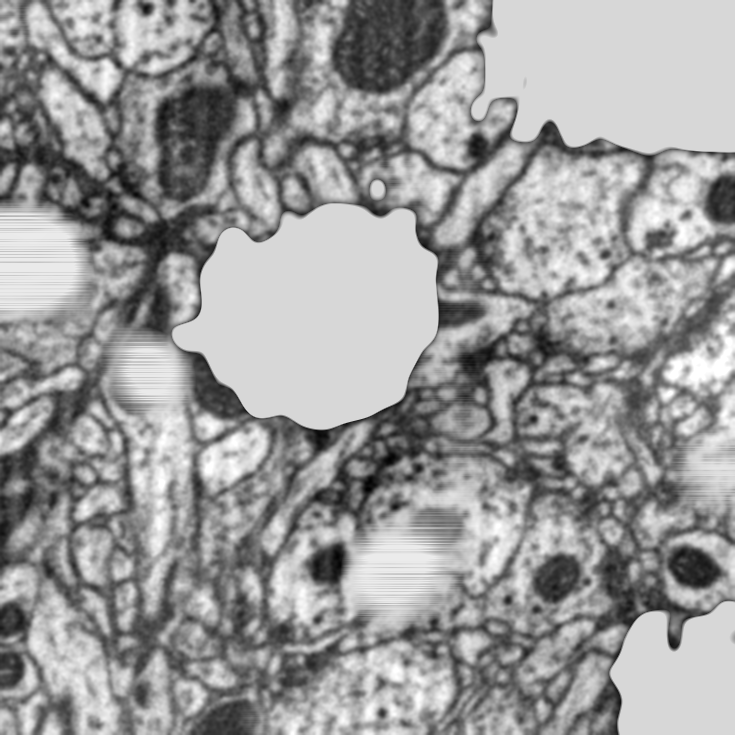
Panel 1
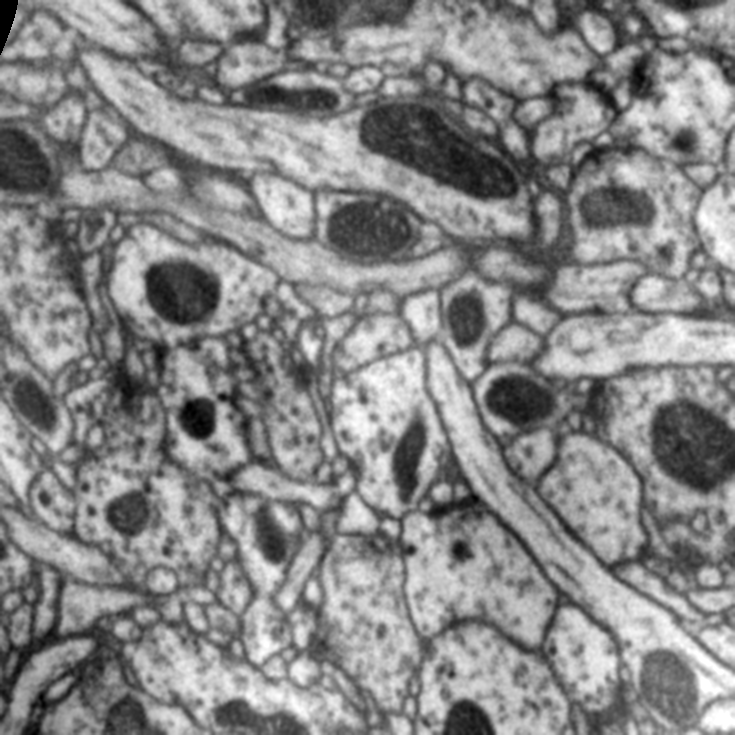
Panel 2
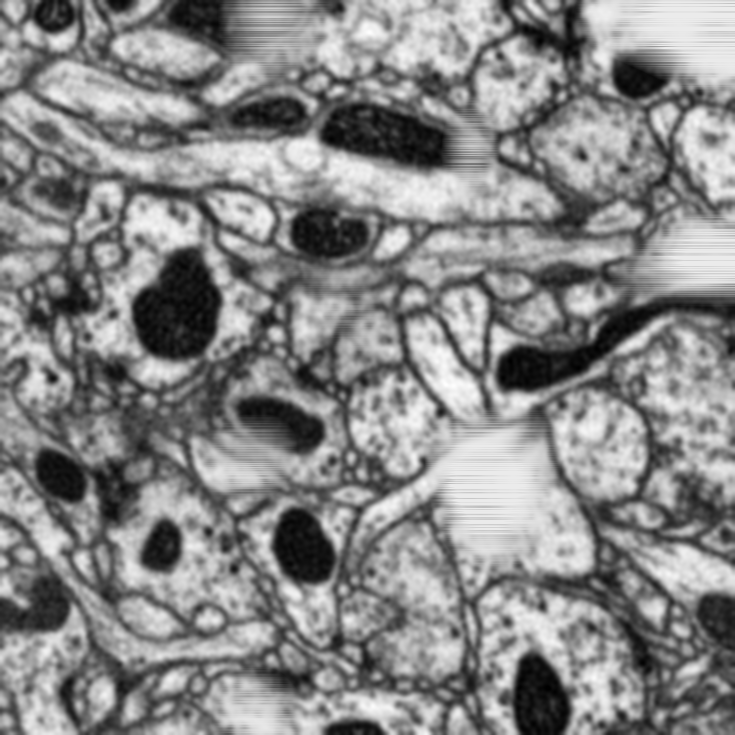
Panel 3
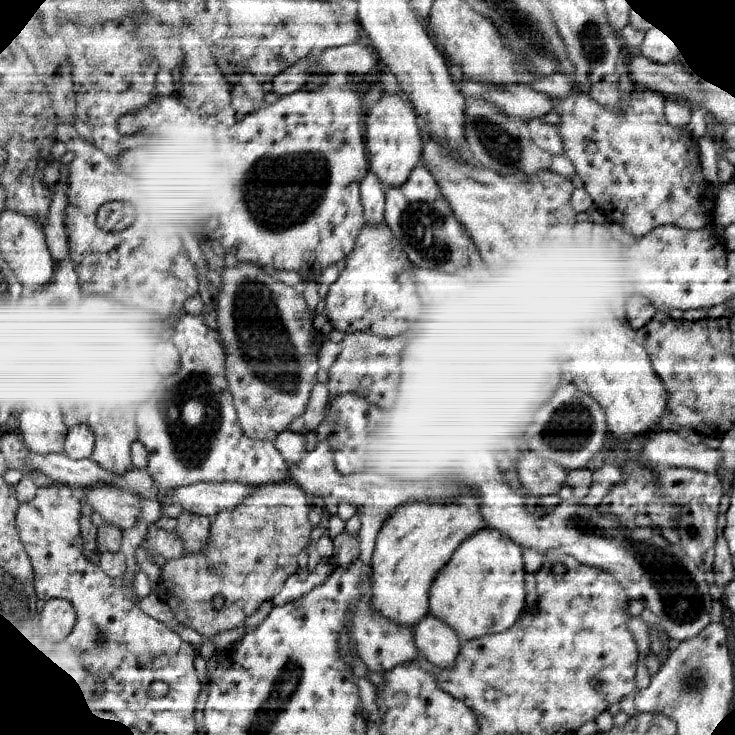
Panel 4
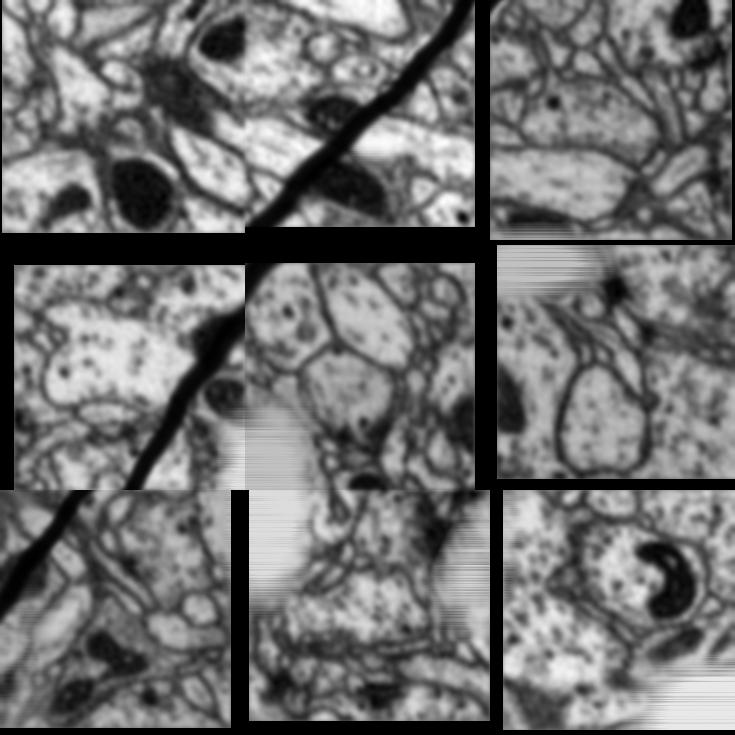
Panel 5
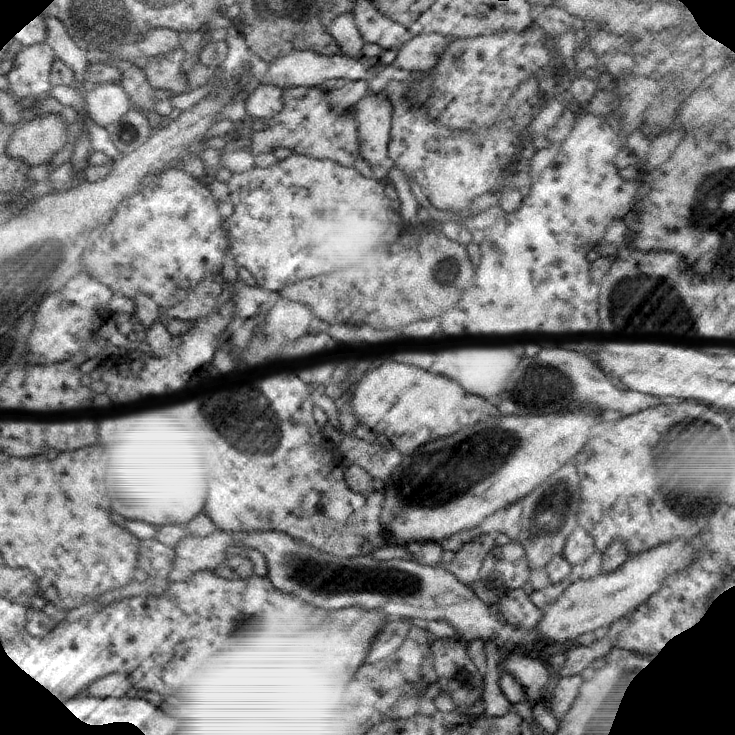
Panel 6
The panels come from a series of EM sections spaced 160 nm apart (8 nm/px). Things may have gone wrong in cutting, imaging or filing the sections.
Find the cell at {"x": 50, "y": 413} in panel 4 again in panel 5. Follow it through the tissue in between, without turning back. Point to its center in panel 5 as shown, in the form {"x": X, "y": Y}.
{"x": 170, "y": 629}

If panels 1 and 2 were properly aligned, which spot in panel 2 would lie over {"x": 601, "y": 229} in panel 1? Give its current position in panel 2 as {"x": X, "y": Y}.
{"x": 464, "y": 622}

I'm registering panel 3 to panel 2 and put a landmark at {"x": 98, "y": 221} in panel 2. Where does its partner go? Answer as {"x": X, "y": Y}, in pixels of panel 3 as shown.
{"x": 74, "y": 278}

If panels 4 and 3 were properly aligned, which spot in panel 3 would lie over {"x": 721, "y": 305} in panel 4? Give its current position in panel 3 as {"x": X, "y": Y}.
{"x": 574, "y": 74}

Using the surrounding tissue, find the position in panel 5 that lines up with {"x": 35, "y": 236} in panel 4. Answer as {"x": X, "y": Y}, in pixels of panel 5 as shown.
{"x": 40, "y": 514}

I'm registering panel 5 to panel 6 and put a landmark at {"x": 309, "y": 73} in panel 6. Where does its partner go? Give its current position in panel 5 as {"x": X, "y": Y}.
{"x": 150, "y": 596}

